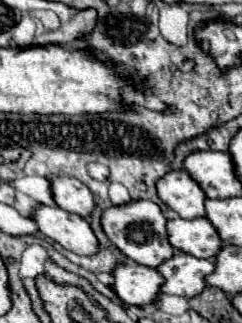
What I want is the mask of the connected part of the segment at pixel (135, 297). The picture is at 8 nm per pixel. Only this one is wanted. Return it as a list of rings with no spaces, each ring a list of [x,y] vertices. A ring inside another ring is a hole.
[[[136,262],[116,264],[112,270],[112,278],[112,290],[116,292],[116,296],[132,306],[152,304],[164,282],[158,272]]]

